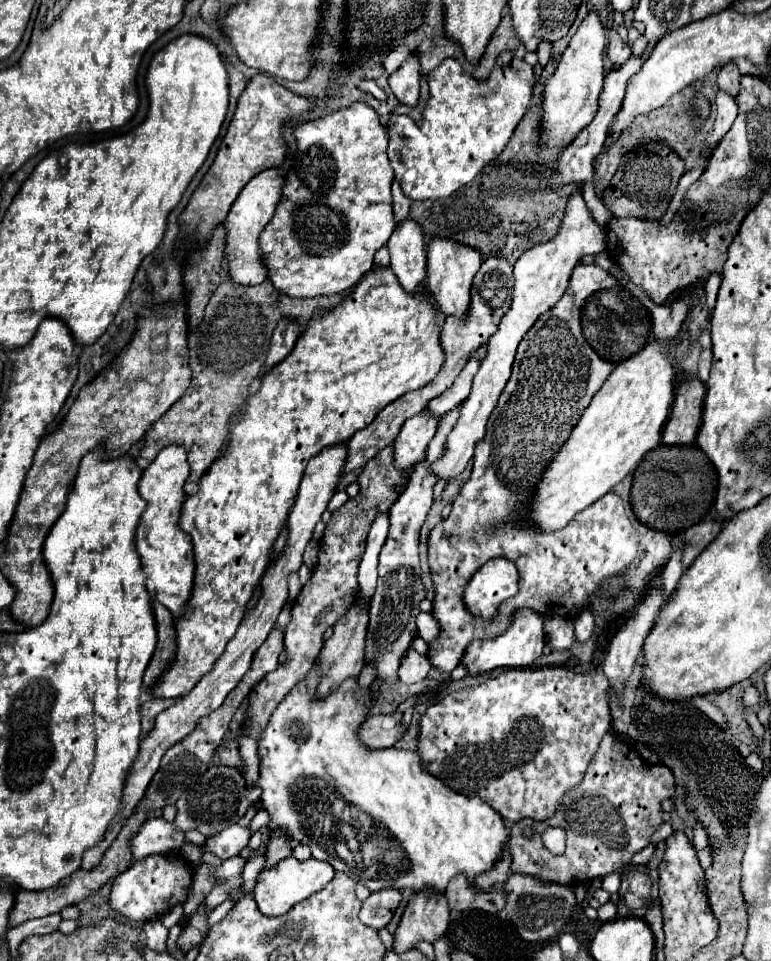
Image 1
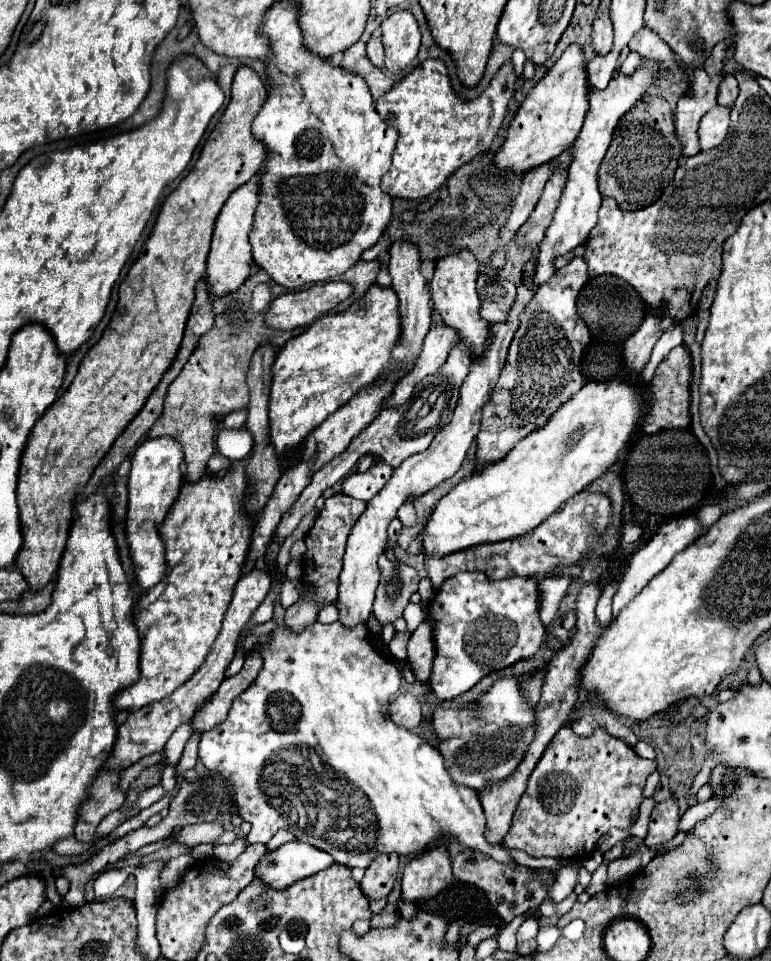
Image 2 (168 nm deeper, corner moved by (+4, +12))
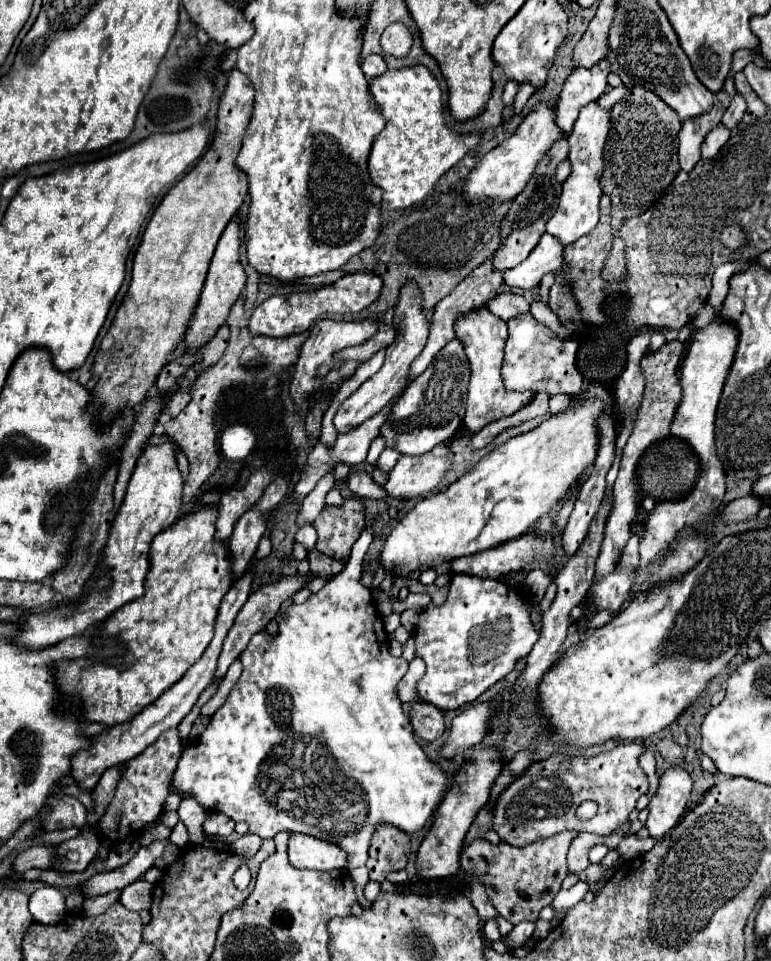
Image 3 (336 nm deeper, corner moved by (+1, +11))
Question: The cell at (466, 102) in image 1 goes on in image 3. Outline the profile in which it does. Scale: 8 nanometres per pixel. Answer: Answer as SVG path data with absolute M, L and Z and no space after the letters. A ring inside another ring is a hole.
M423 65L419 67L405 67L397 71L385 71L381 77L373 79L369 83L369 95L375 101L377 109L385 117L385 129L375 137L367 167L369 167L369 179L373 185L383 189L383 199L381 199L381 209L405 209L411 207L419 201L423 201L439 181L439 177L451 169L465 153L477 147L481 141L481 135L465 135L459 137L451 129L447 129L443 121L443 101L441 101L441 87L437 79L425 69Z

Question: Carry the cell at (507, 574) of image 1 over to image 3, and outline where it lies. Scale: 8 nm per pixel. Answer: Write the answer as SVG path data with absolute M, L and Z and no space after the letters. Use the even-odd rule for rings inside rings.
M457 573L443 605L429 603L419 613L419 623L413 631L415 655L427 665L425 677L417 685L421 701L435 705L441 711L459 709L475 701L491 685L513 671L517 659L527 657L537 641L529 611L519 595L519 609L507 607L511 591L495 579Z

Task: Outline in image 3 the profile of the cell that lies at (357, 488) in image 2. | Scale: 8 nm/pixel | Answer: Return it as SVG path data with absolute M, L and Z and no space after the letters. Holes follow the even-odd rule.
M383 449L381 451L381 455L379 455L379 467L385 471L385 473L389 473L389 469L391 467L395 467L395 463L397 463L397 459L399 459L399 453L395 453L395 449Z

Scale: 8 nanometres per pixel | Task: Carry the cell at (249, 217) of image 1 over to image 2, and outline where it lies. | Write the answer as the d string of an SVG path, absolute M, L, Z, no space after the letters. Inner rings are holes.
M256 178L248 180L240 188L236 188L230 198L226 200L220 216L216 218L214 226L214 236L212 236L212 250L208 254L208 270L206 270L206 280L210 284L210 290L214 296L224 296L234 292L252 272L252 252L248 244L248 234L254 224L254 212L256 204L260 202L260 184Z

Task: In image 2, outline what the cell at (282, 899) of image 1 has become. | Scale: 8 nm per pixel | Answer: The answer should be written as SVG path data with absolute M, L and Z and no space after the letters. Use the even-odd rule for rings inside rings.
M288 842L276 850L266 850L254 868L254 876L274 890L284 890L298 880L318 874L334 864L334 858L312 844Z

